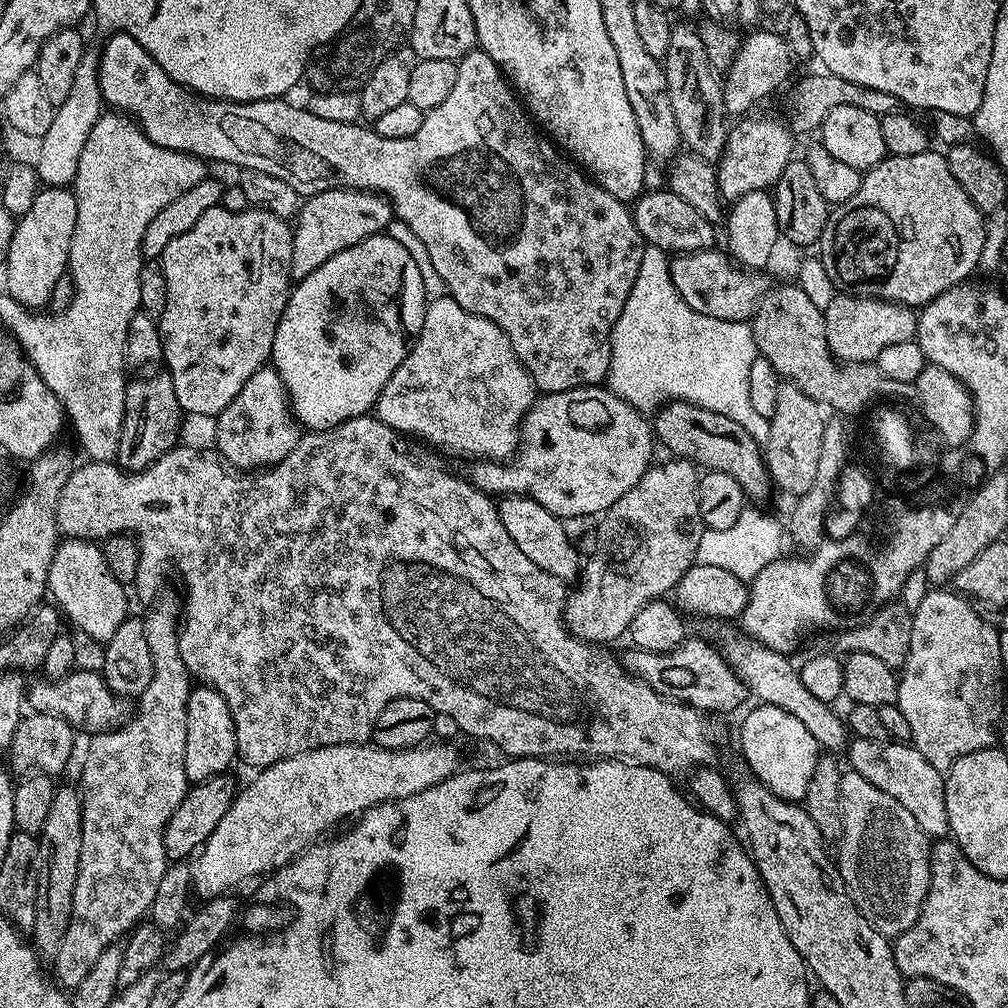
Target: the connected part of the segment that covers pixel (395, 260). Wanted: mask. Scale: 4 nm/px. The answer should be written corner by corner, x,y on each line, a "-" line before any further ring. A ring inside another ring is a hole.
387,234
371,236
338,254
334,254
334,258
322,262
322,266
318,266
318,270
314,270
314,274
298,281
288,296
288,305
278,322
278,330
274,334
274,346
270,357
271,367
275,368
288,391
288,402
292,406
293,417
303,427
305,424
305,429
327,430
350,418
369,415
375,409
376,399
382,394
382,386
386,386
386,382
390,382
390,374
394,374
394,370
398,370
398,366
402,366
410,347
409,338
415,338
422,330
425,307
426,297
422,274
418,274
418,266
414,266
414,258
410,258
410,254
406,254
404,247
398,246
398,242
394,242
394,238
390,238

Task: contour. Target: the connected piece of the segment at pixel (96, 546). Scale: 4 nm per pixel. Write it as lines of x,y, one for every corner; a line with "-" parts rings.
64,538
57,543
56,553
50,562
50,572
46,592
54,601
55,607
76,628
81,628
92,640
107,642
114,638
118,626
129,619
128,596
125,585
110,574
110,566
106,566
104,549
99,543
87,540

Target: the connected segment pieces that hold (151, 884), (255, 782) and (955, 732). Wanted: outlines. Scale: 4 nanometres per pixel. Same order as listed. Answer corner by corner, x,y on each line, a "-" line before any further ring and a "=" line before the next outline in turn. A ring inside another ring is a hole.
164,594
147,612
148,616
145,615
143,621
152,659
150,686
146,686
144,693
135,701
136,708
134,704
130,718
91,737
92,745
84,760
82,858
78,862
78,882
74,886
70,926
66,926
66,938
62,938
62,946
58,946
58,954
54,957
55,983
68,990
76,988
78,982
90,974
90,966
98,962
102,950
123,941
149,915
158,882
162,882
162,874
166,874
170,863
164,849
164,827
166,822
170,822
170,814
178,810
178,802
182,802
190,787
186,774
186,702
194,681
188,675
186,662
182,662
180,653
182,604
177,597
175,600
=
368,742
335,744
294,754
274,762
268,768
259,769
253,775
256,777
245,788
243,785
237,791
230,810
226,810
222,822
218,822
214,834
210,834
210,838
195,857
192,864
195,895
200,895
199,899
205,901
231,893
236,890
232,888
254,879
255,876
263,877
292,863
305,848
331,833
335,824
343,825
367,812
369,808
377,808
391,800
402,800
450,778
461,767
460,756
451,747
453,745
448,742
425,742
419,748
403,748
391,752
388,748
378,748
=
928,590
914,604
910,626
910,646
904,667
899,673
896,704
910,722
911,745
930,762
930,766
946,770
958,758
974,754
974,750
991,748
997,743
1004,716
1004,672
1000,633
987,624
979,611
975,612
963,595
949,590

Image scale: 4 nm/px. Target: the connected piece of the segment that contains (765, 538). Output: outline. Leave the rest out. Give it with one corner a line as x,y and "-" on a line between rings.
746,506
742,510
742,514
738,514
738,522
734,522
734,526
730,526
730,530
706,530
702,534
702,542
698,542
698,554
696,555
697,564
705,564
706,566
718,566
722,570
730,570
734,574
734,578
742,578
745,582
751,582
753,578
759,574
766,566
770,566
770,562
774,562
781,555
780,552
780,528
782,532
782,524
775,520
772,516
763,516
759,512
759,507

